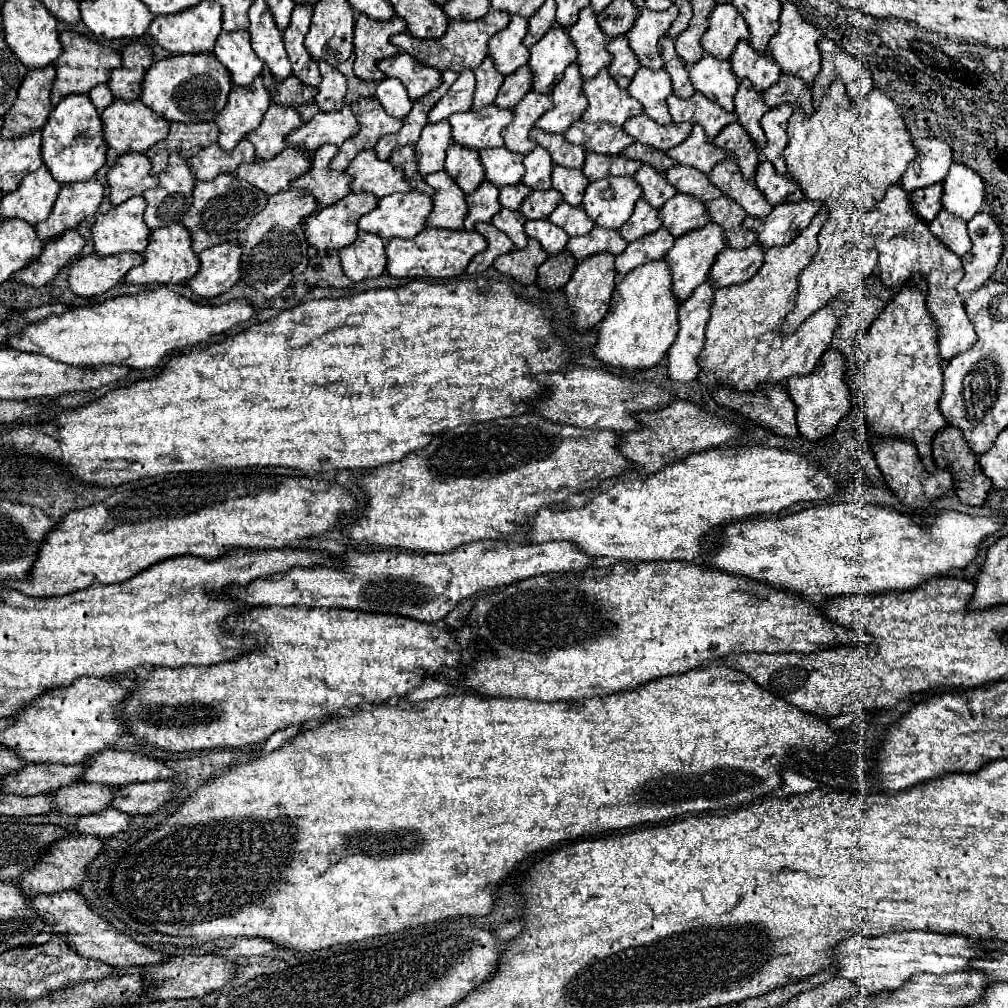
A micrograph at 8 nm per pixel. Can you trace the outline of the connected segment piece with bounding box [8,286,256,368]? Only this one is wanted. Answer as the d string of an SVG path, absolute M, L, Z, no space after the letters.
M160 286L140 294L110 298L100 306L70 308L60 316L50 316L38 324L26 326L22 334L12 336L8 342L16 350L44 354L70 366L96 368L104 364L124 364L132 368L156 368L160 360L172 352L206 342L216 334L248 322L254 314L256 308L248 300L208 306Z

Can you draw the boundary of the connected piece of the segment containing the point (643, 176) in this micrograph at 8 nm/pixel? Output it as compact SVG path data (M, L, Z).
M642 166L636 174L636 182L640 182L642 192L644 192L644 200L650 202L652 206L660 208L664 206L666 200L670 200L678 190L666 180L664 172L652 170L652 166Z

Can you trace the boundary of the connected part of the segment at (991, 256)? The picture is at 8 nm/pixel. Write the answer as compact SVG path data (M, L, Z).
M978 212L968 222L968 232L972 240L972 250L970 250L972 256L968 254L962 256L966 274L958 284L960 294L968 294L984 286L992 276L996 264L1000 262L1004 250L1004 234L990 214Z

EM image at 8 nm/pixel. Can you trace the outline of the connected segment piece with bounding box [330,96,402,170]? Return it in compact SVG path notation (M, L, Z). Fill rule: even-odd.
M374 96L368 98L360 98L352 104L352 110L358 118L360 124L360 132L352 138L348 138L342 146L340 152L332 158L330 166L332 170L346 170L350 160L360 152L360 150L368 150L374 148L378 144L378 140L384 134L392 134L398 132L402 128L402 120L392 118Z

